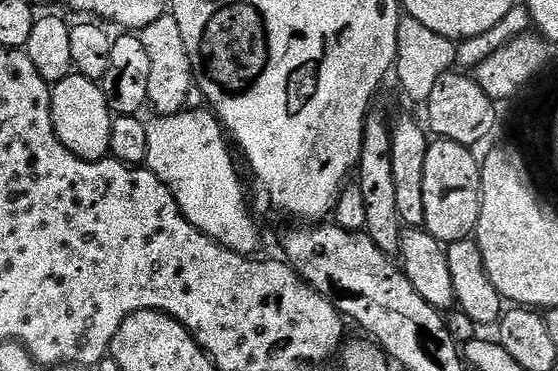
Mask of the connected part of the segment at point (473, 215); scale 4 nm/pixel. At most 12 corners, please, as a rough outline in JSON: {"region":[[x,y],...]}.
{"region":[[435,140],[425,156],[423,226],[442,244],[471,238],[481,162]]}

